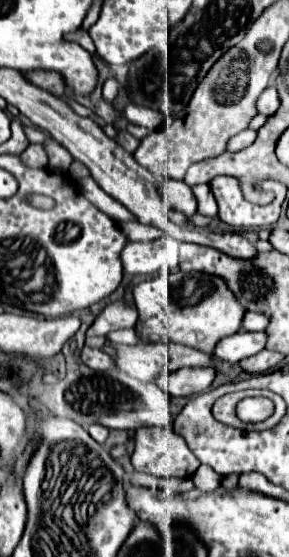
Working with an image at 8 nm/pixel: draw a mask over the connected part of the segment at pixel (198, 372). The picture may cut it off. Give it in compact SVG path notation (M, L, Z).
M182 367L182 371L174 371L174 375L168 375L166 371L156 379L160 389L166 389L174 397L192 397L202 391L206 391L214 381L214 369L210 367Z

